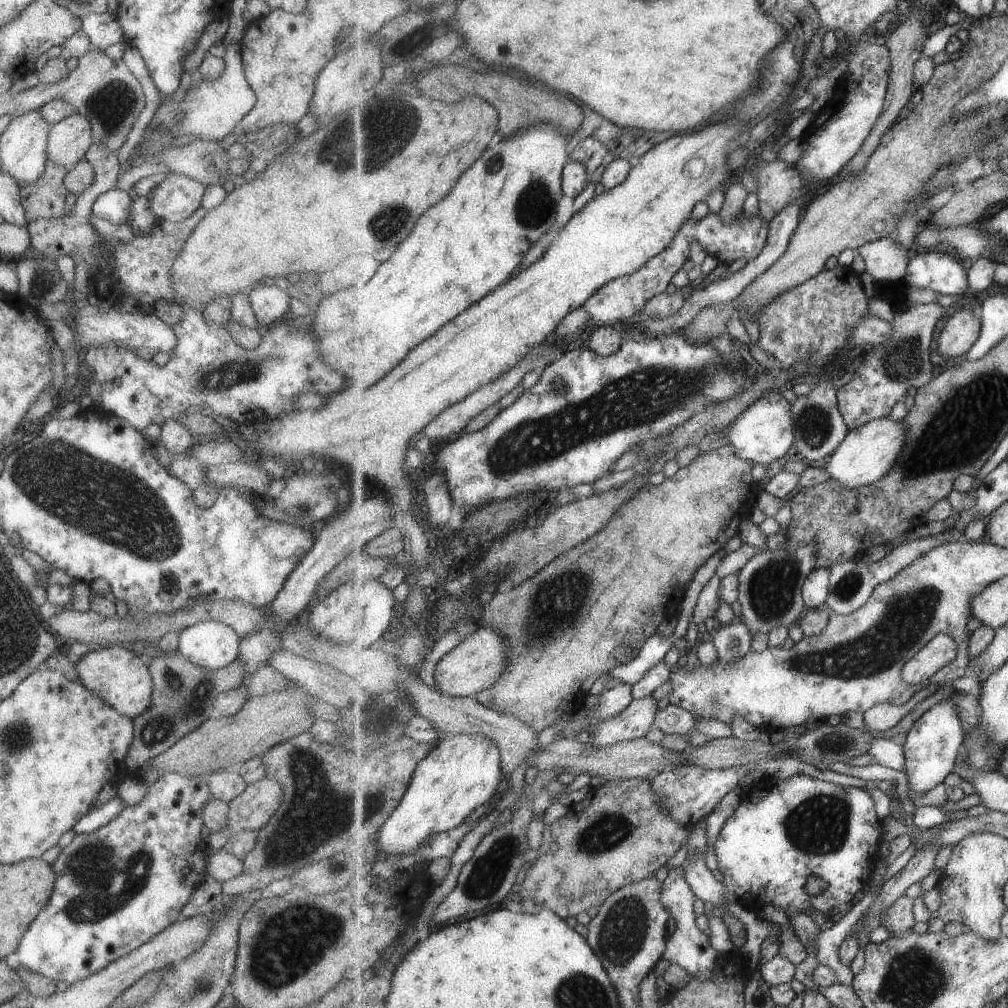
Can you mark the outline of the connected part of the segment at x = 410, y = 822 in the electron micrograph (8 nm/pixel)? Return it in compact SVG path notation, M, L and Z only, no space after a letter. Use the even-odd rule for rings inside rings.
M481 734L446 736L422 760L413 780L391 818L377 834L381 856L405 856L417 852L431 836L457 828L479 806L495 796L503 773L502 754L493 738Z

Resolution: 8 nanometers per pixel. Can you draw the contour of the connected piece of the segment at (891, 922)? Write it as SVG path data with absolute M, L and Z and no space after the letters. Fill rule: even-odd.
M904 895L884 910L882 926L887 929L891 937L905 936L911 932L917 921L914 916L915 904L916 899Z

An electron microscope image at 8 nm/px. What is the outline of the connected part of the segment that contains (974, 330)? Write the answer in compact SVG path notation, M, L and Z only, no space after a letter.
M963 302L956 306L938 338L938 351L945 357L960 360L980 338L982 318L973 314L973 303Z

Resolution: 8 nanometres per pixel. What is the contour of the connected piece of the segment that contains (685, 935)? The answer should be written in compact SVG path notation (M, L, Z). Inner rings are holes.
M680 866L675 870L670 870L667 878L663 883L663 892L661 892L661 900L667 906L669 914L675 921L675 931L668 938L668 945L664 954L664 959L673 964L678 964L685 969L691 976L695 976L701 982L709 982L714 977L716 965L721 957L721 953L713 948L712 942L709 942L709 934L707 930L699 929L697 916L693 910L693 904L698 896L693 892L693 888L688 880L685 880L685 872Z

